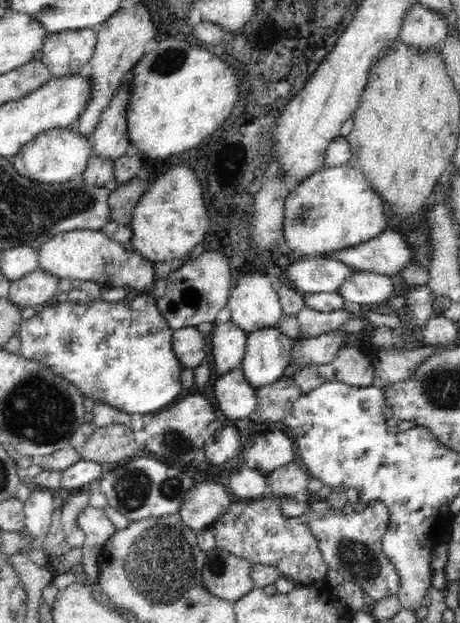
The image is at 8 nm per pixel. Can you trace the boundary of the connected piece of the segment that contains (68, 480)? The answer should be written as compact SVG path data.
M79 460L60 473L60 487L66 495L75 488L94 486L103 475L103 465L91 460Z

